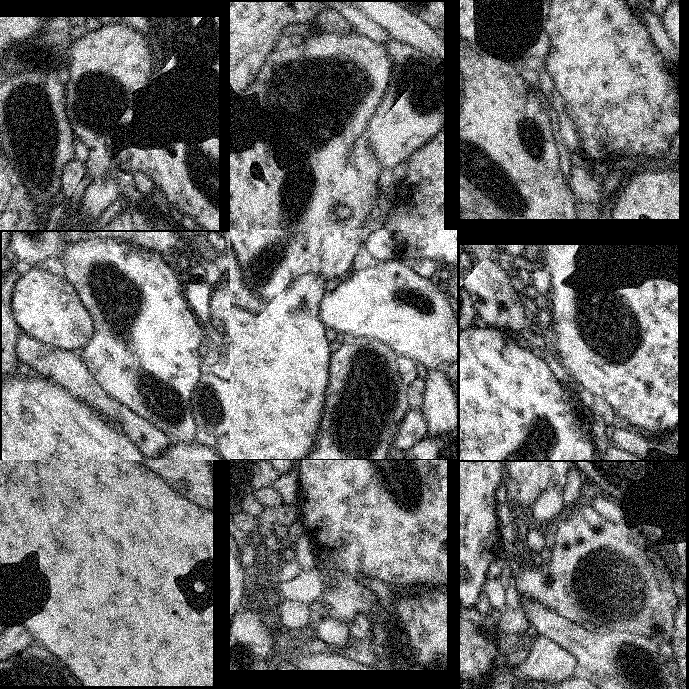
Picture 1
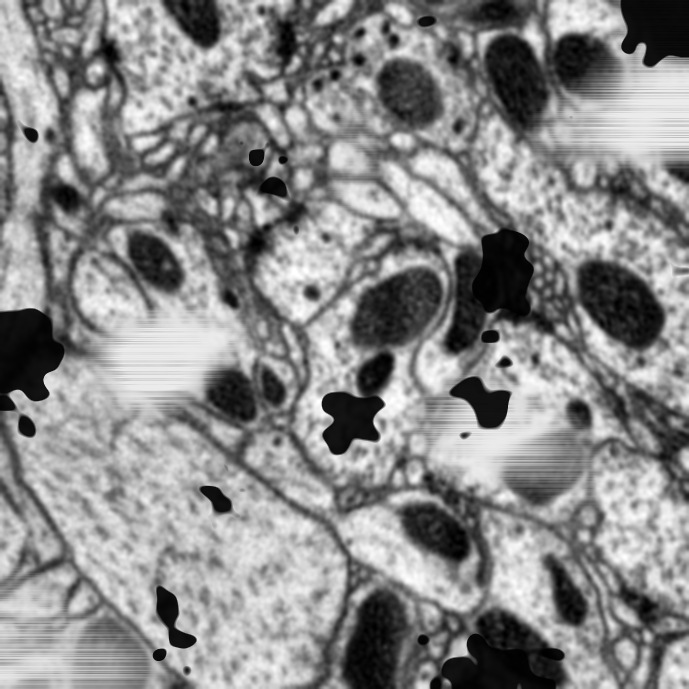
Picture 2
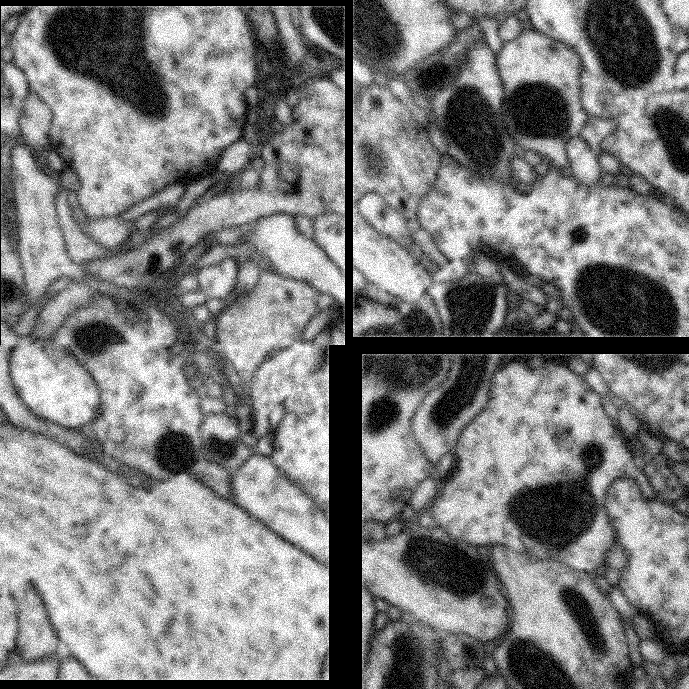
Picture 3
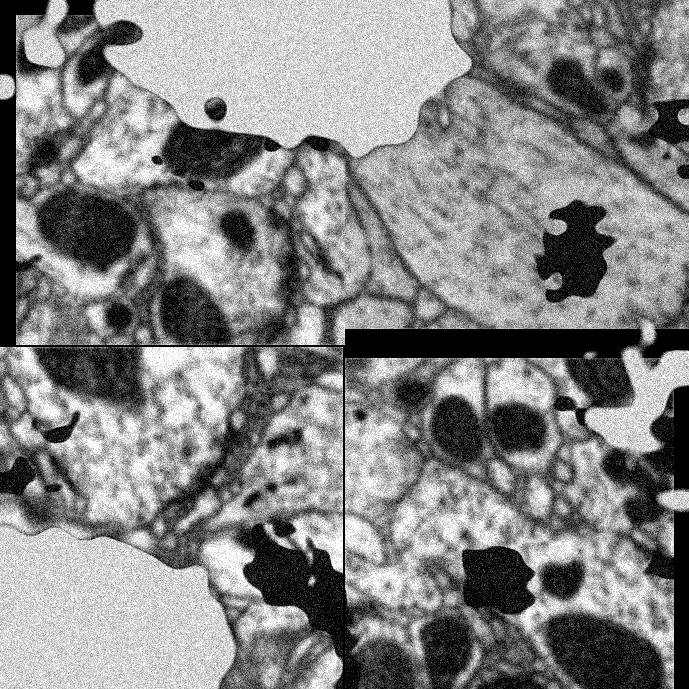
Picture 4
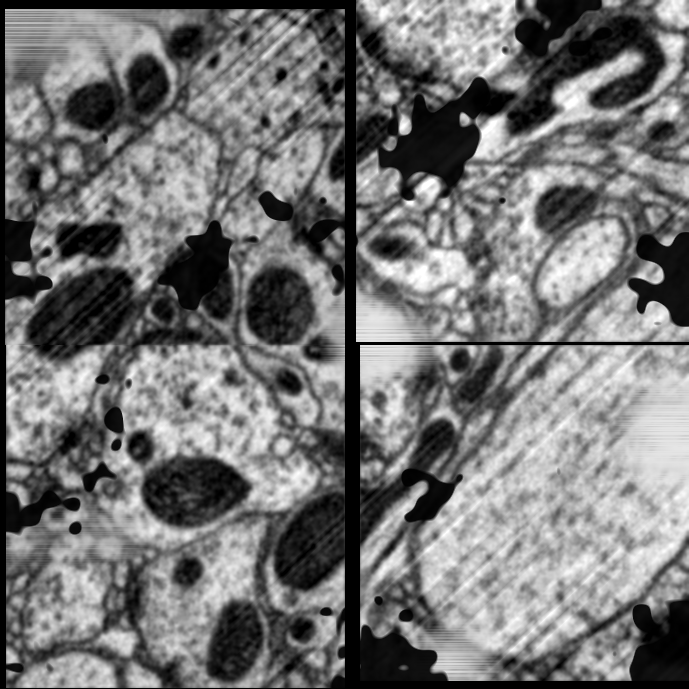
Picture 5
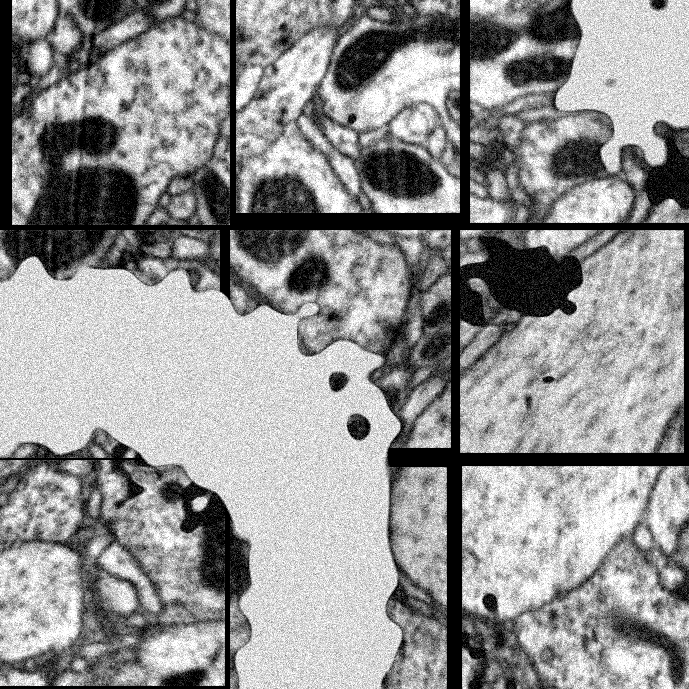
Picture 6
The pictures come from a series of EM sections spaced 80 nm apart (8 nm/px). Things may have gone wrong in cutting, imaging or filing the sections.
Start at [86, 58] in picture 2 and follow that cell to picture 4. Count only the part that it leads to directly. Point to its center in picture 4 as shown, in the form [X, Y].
[31, 434]

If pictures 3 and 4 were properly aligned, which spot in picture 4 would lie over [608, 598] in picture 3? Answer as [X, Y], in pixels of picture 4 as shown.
[272, 224]

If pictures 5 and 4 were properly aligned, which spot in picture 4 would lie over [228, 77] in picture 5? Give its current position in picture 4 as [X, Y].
[362, 439]

